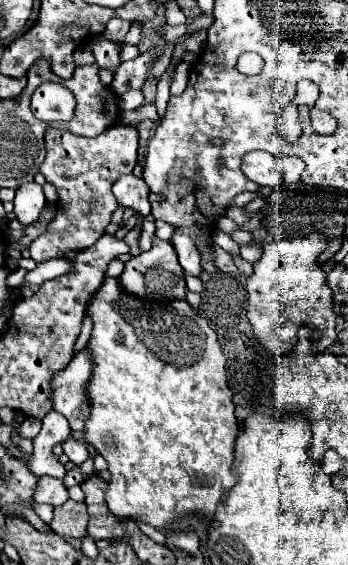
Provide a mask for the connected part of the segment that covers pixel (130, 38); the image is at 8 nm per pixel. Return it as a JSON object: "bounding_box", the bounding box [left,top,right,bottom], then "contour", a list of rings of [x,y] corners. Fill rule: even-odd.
{"bounding_box":[124,22,144,44],"contour":[[[132,22],[130,32],[126,34],[124,44],[138,44],[142,40],[142,30],[144,30],[144,24],[142,22]]]}

